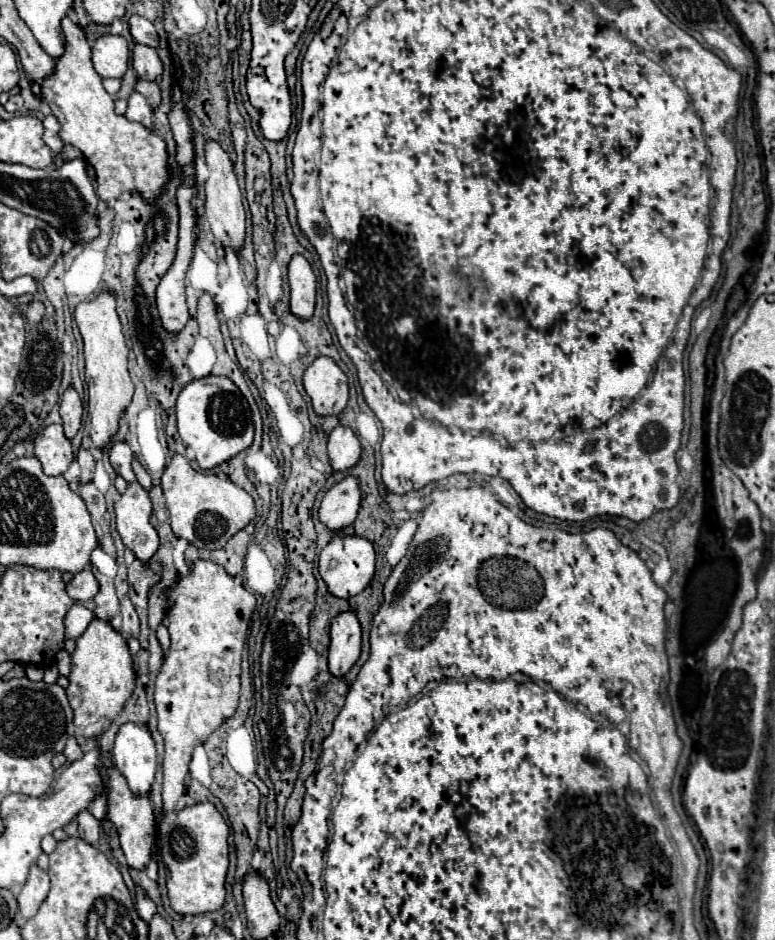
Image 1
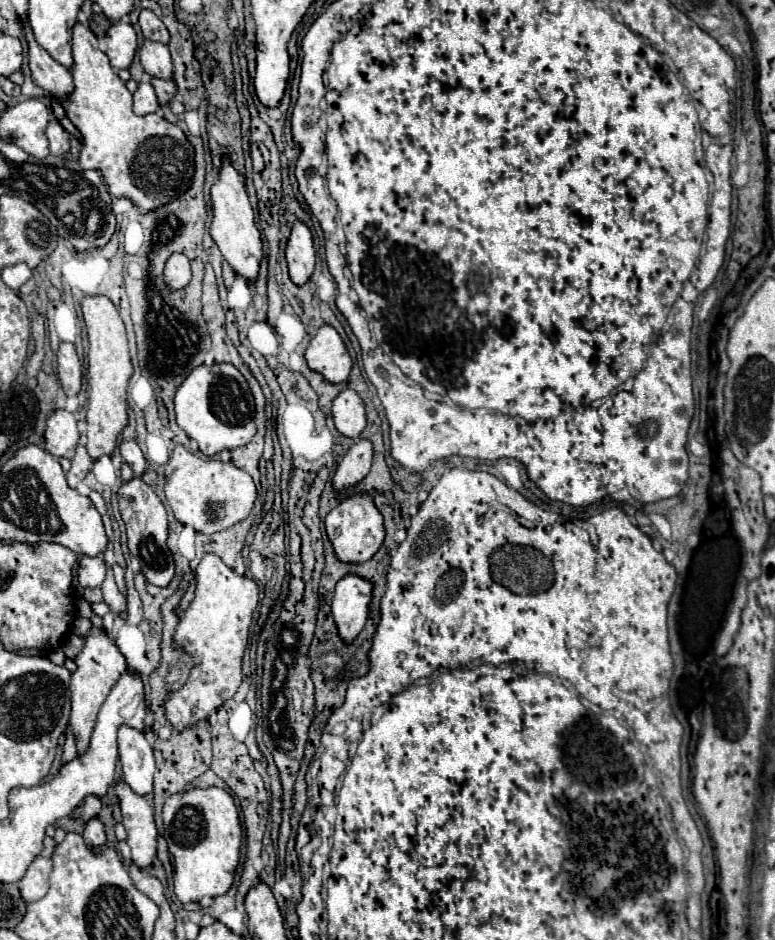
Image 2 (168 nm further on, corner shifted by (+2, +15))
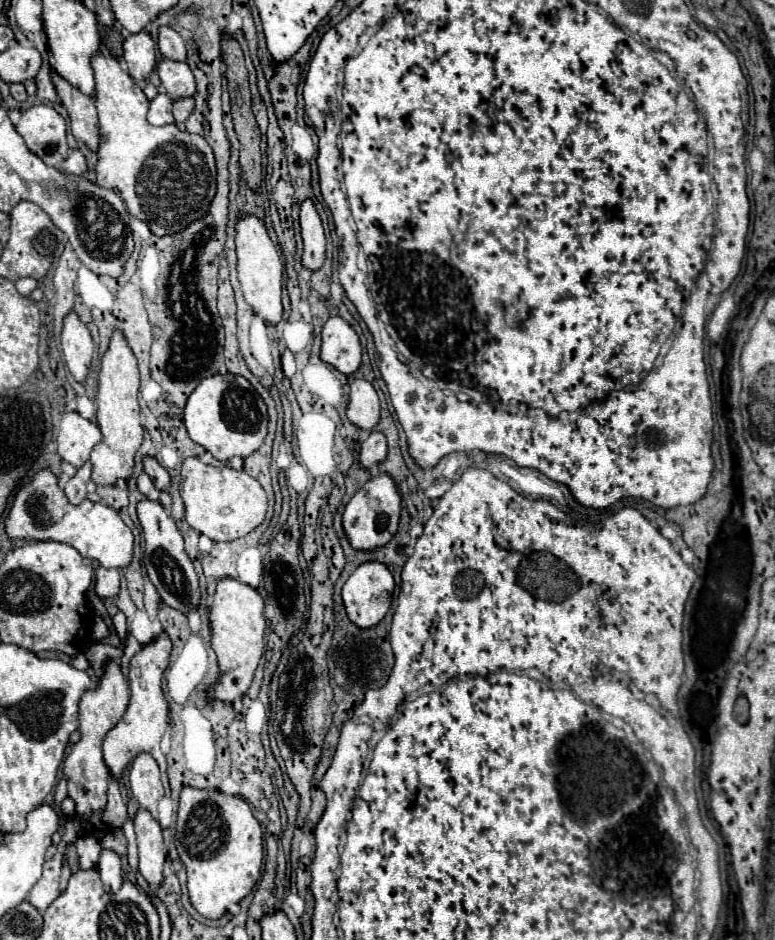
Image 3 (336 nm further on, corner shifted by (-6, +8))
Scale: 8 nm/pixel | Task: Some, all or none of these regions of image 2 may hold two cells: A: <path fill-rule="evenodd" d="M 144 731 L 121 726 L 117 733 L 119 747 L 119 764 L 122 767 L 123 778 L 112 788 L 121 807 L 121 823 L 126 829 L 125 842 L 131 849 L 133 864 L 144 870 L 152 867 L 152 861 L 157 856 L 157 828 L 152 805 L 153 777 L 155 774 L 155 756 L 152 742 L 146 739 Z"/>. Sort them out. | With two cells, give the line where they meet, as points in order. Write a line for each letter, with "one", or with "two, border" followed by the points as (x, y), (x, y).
A: two, border (122, 779), (137, 794), (149, 797)

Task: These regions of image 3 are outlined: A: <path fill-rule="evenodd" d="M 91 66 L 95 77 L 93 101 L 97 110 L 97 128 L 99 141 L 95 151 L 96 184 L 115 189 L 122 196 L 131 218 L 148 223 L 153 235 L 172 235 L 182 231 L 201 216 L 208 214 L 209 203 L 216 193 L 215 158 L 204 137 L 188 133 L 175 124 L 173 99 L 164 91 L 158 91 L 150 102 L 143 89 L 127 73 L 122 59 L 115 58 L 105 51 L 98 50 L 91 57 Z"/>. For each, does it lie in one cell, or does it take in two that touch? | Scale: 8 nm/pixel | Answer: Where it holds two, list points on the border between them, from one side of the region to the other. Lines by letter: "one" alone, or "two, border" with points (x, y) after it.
A: two, border (149, 102), (146, 119), (151, 124), (174, 124)

